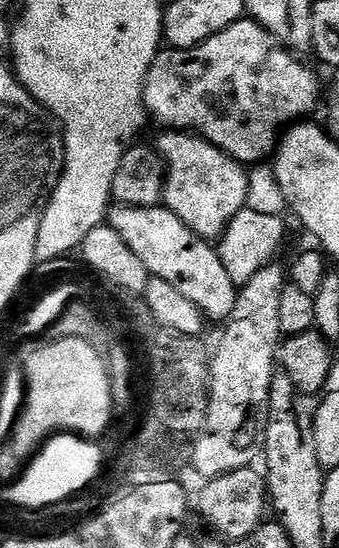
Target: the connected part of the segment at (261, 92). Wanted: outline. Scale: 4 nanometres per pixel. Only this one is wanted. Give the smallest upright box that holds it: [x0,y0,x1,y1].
[143,16,319,164]

